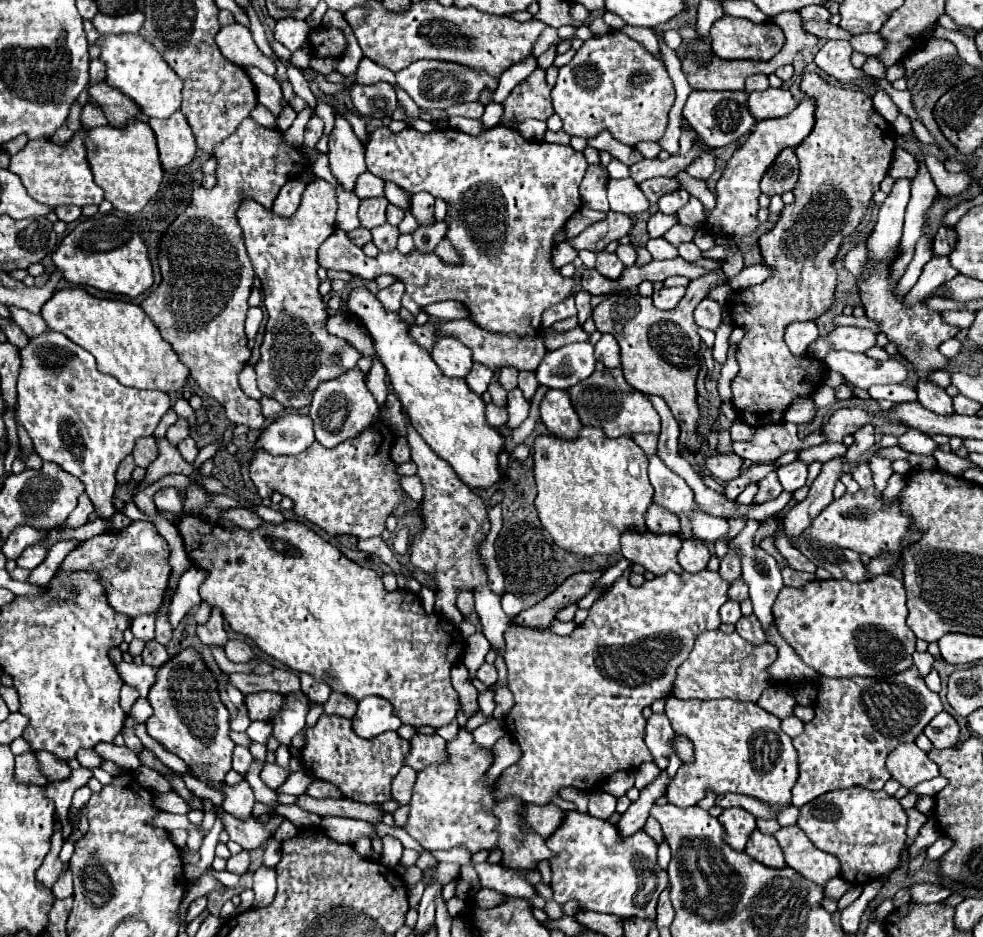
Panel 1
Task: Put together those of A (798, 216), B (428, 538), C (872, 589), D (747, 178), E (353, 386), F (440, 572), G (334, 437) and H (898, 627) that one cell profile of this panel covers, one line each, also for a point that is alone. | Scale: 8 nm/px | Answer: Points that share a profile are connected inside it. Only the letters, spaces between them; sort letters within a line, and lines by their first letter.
A
B F
C H
D
E G

